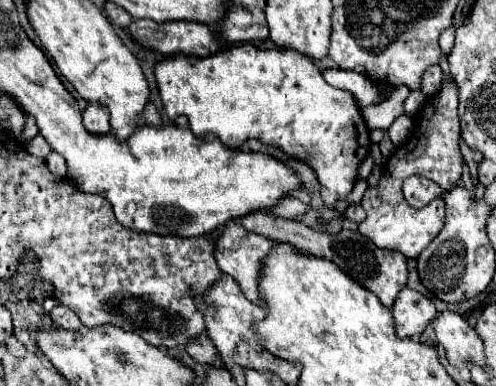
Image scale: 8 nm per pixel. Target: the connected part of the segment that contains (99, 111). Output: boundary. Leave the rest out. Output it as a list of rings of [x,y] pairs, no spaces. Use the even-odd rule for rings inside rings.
[[[88,104],[86,110],[82,112],[84,126],[90,134],[108,134],[110,132],[110,114],[106,114],[104,106],[98,104]]]

